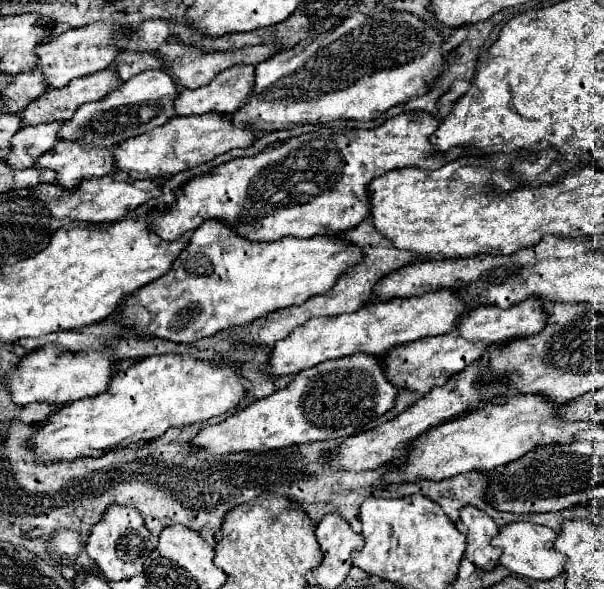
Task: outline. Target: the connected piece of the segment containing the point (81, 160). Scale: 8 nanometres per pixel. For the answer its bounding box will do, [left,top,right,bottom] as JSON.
[35,143,115,191]

